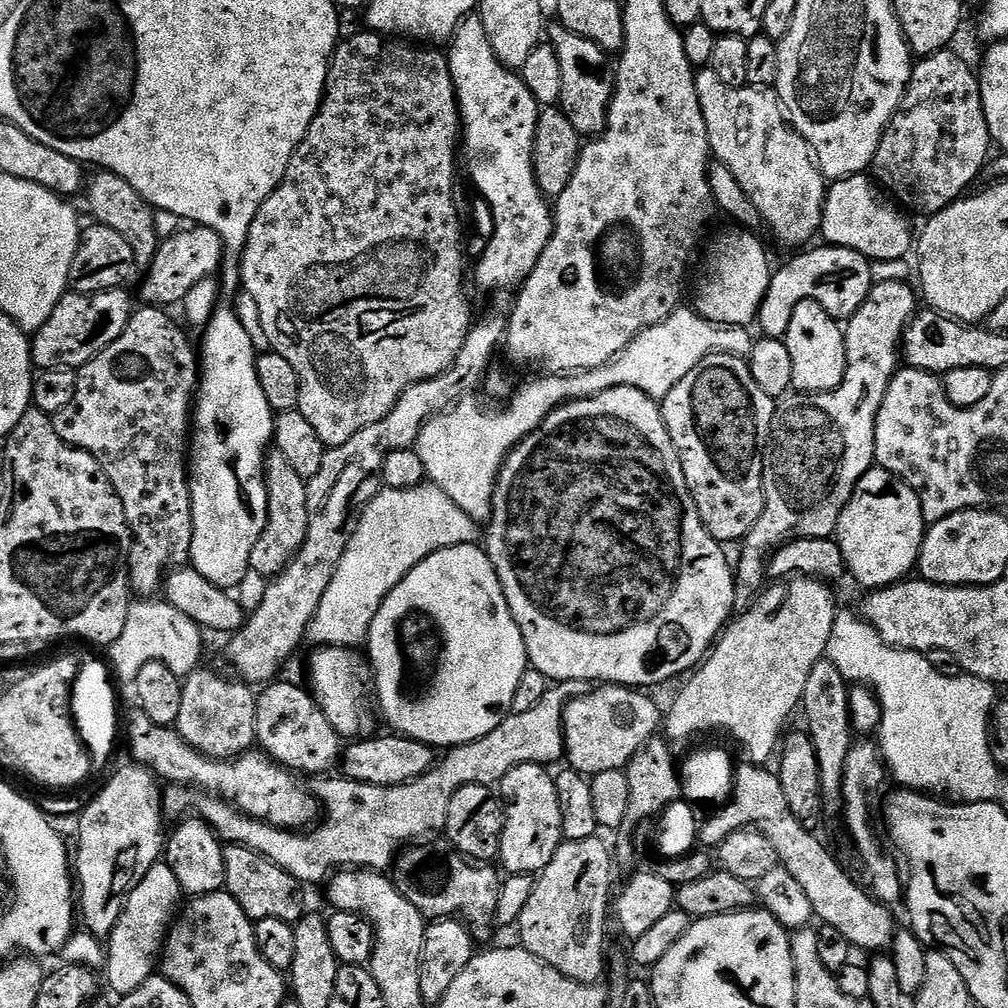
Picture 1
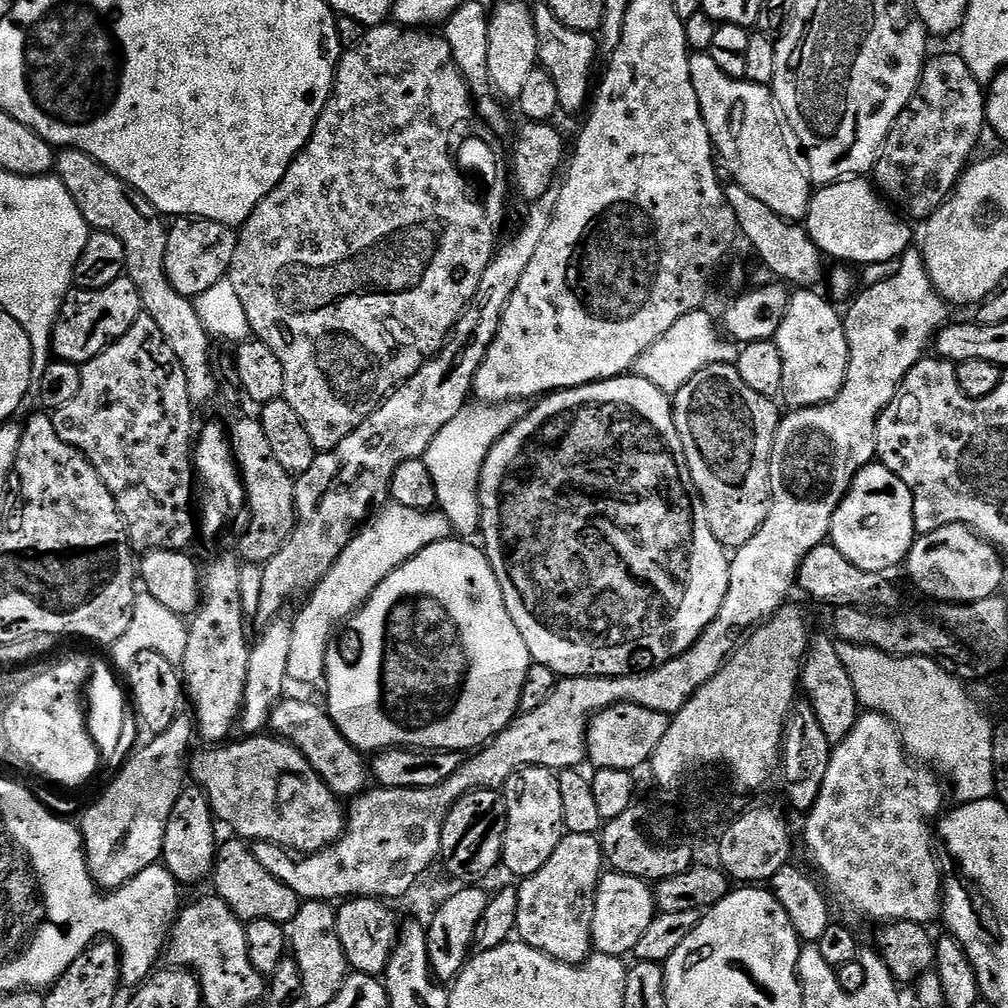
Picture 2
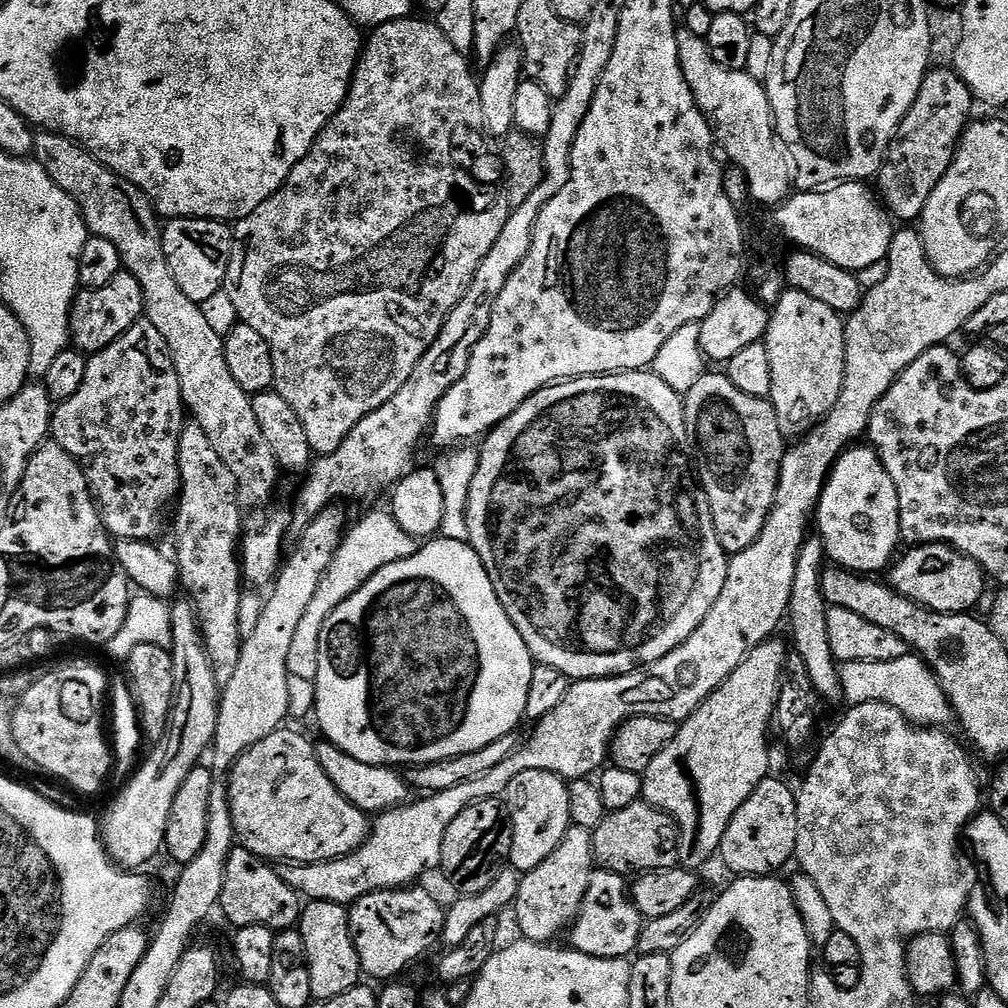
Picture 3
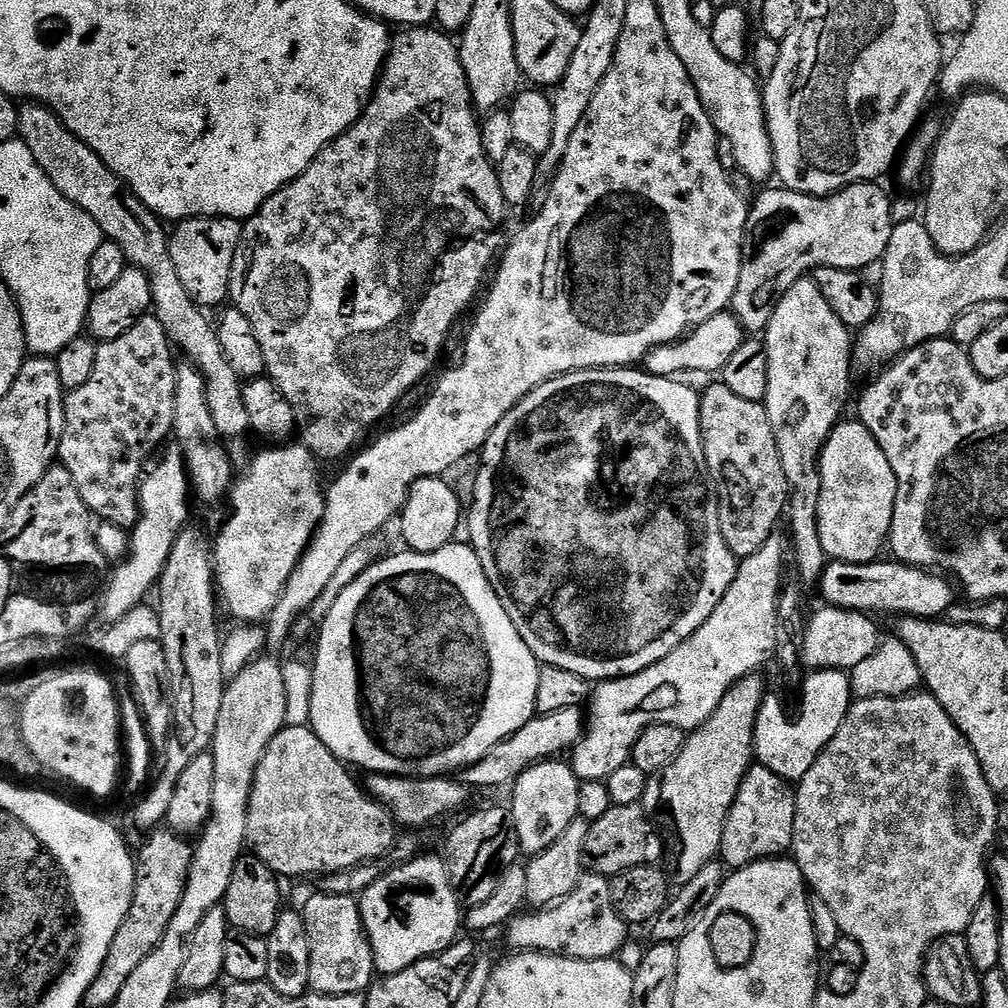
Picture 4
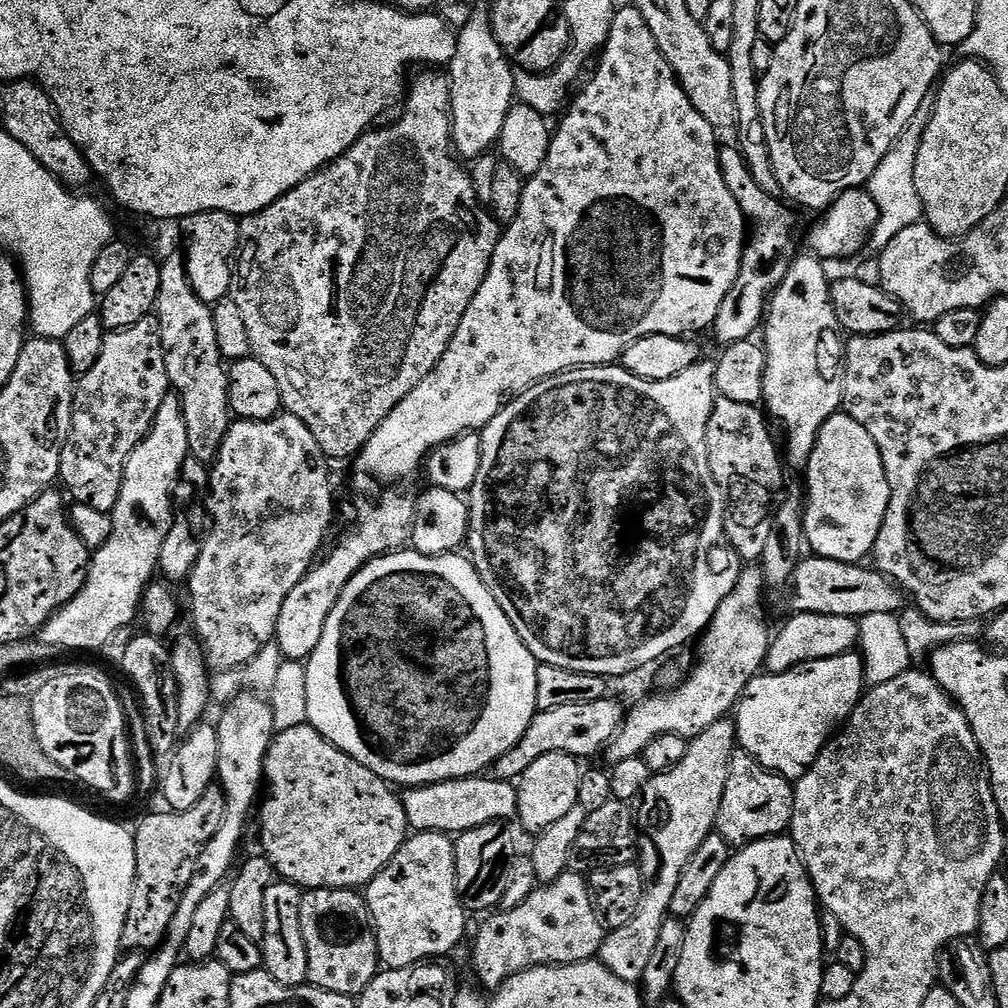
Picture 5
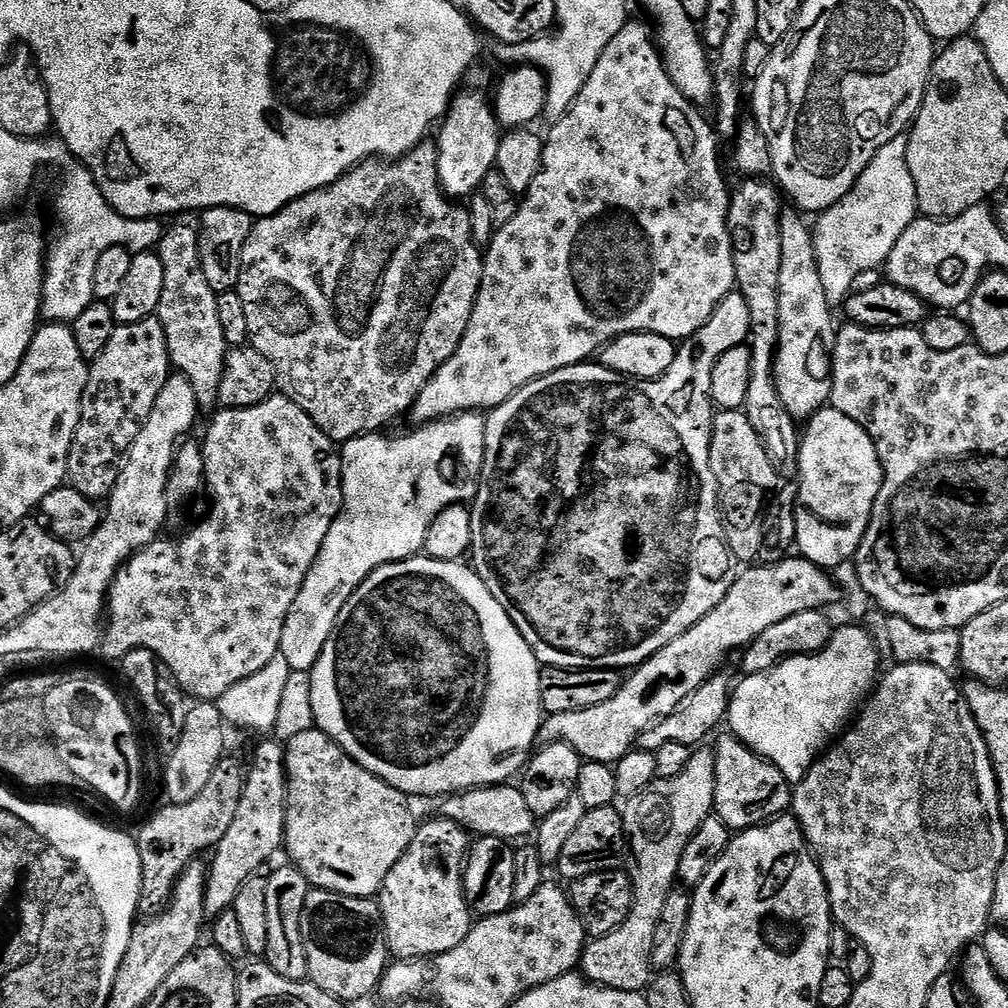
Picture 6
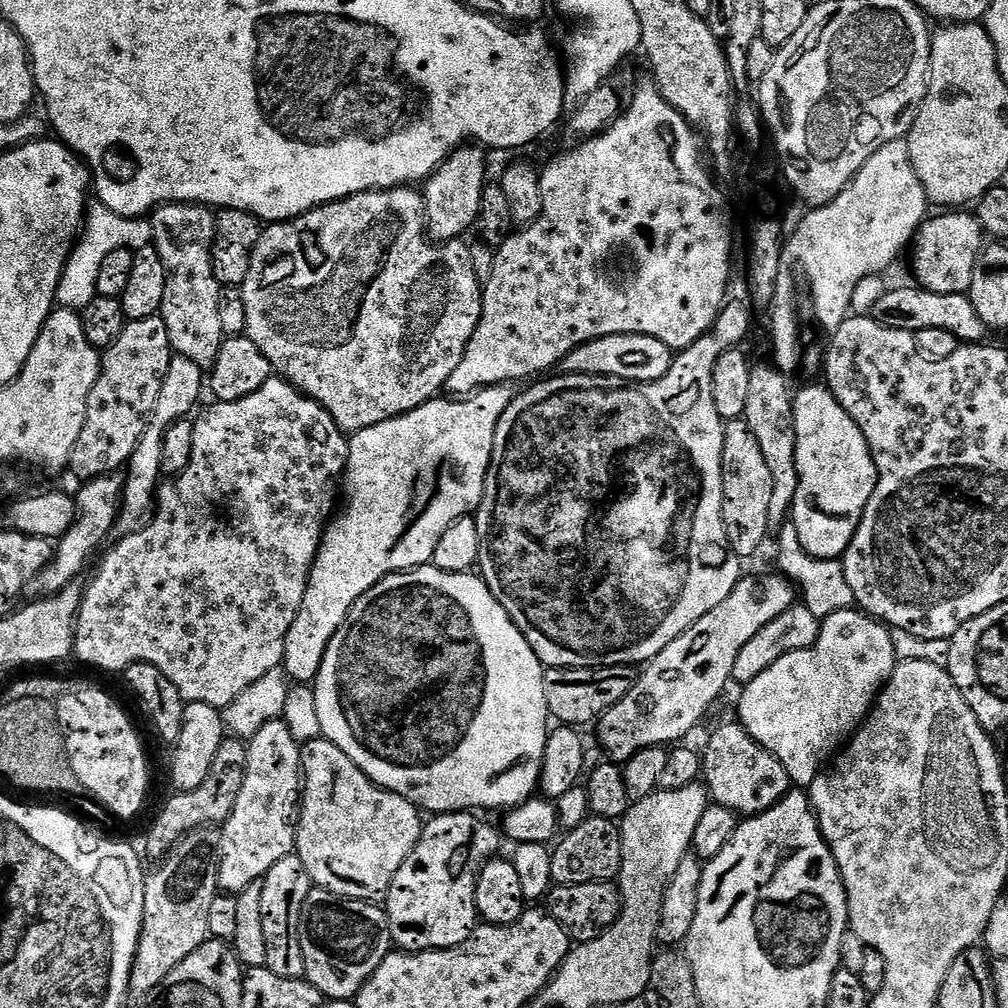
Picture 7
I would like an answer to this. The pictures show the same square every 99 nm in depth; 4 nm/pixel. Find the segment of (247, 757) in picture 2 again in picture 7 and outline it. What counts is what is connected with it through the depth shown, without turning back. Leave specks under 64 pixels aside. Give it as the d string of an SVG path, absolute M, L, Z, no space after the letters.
M323 738L301 747L300 771L302 795L295 855L306 866L313 885L346 898L379 901L418 842L421 809L379 788L334 742Z

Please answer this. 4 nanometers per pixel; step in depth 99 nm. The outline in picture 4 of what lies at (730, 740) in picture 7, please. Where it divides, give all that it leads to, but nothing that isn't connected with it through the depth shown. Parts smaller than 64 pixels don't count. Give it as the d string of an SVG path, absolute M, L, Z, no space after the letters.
M749 768L740 784L722 830L719 859L729 869L744 868L758 860L771 860L785 855L792 847L796 794L793 785L769 768Z

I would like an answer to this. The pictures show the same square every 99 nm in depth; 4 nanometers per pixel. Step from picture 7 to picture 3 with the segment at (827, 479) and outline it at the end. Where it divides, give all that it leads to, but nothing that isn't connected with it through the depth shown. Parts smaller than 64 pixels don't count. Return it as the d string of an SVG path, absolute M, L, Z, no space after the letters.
M849 446L836 457L814 520L820 523L818 535L833 565L850 572L880 574L876 572L883 573L893 563L896 544L901 543L898 490L875 451L856 447L860 446Z

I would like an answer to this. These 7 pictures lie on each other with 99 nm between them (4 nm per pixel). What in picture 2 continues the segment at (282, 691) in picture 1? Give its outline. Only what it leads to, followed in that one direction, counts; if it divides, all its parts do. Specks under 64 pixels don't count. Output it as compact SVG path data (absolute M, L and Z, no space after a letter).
M285 698L272 709L270 728L279 739L287 740L288 743L296 747L306 757L310 762L310 766L314 766L314 770L328 783L328 789L337 798L345 798L344 796L348 796L347 798L355 798L369 787L370 768L366 763L365 757L336 729L336 723L328 717L327 711L321 705L319 708L318 705L311 704L308 700L291 700L291 698Z

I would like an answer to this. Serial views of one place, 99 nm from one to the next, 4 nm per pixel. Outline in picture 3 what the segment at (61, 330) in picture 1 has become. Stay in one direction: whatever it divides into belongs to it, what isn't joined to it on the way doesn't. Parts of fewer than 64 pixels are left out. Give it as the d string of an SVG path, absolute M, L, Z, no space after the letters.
M121 270L106 286L77 291L72 301L71 343L85 354L100 352L126 334L126 330L130 330L130 326L138 323L143 316L142 286L134 274Z

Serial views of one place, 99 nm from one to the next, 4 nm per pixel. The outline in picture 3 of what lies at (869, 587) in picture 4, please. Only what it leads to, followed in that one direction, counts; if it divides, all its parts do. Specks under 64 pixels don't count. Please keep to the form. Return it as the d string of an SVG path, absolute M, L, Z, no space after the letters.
M921 544L909 547L907 551L891 565L889 576L886 576L895 592L935 612L971 613L977 607L986 589L986 573L978 562L949 544Z

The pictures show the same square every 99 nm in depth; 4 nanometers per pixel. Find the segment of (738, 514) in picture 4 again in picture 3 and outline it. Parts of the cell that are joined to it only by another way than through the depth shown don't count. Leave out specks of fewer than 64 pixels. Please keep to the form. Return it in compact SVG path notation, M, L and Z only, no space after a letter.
M705 371L704 376L698 378L698 382L694 382L694 386L687 392L686 399L684 400L684 417L688 419L690 425L690 436L694 441L695 451L696 448L700 451L700 460L698 456L698 480L710 502L710 514L714 518L714 530L718 534L718 542L724 547L724 551L729 554L746 550L758 538L758 534L762 534L762 526L766 526L766 518L774 506L774 498L778 490L778 482L780 481L780 467L782 466L782 458L786 451L786 443L784 444L784 440L786 441L785 429L780 427L776 411L772 409L771 399L763 396L742 394L742 390L738 390L738 386L734 386L734 382L730 382L730 378L723 371Z

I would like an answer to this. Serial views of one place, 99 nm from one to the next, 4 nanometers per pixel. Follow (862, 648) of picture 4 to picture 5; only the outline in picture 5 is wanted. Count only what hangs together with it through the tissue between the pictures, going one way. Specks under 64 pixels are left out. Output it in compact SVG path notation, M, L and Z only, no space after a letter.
M798 612L789 617L789 620L781 626L780 633L777 636L775 633L771 637L768 645L768 657L763 667L765 673L782 674L796 668L799 664L846 654L859 645L860 626L851 616Z

